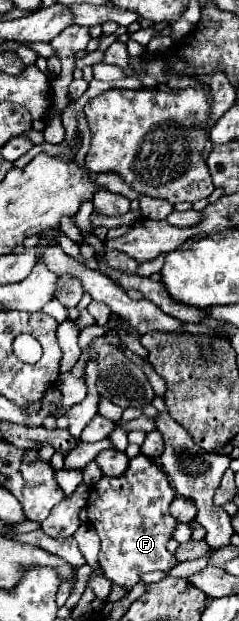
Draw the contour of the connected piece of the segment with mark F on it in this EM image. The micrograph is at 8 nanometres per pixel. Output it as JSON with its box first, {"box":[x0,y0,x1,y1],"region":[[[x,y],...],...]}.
{"box":[87,454,177,590],"region":[[[143,454],[129,460],[123,476],[103,476],[95,484],[87,502],[87,518],[101,538],[99,562],[107,580],[131,590],[141,574],[169,570],[175,566],[175,556],[167,552],[167,542],[177,520],[169,514],[169,504],[175,498],[165,472]]]}

